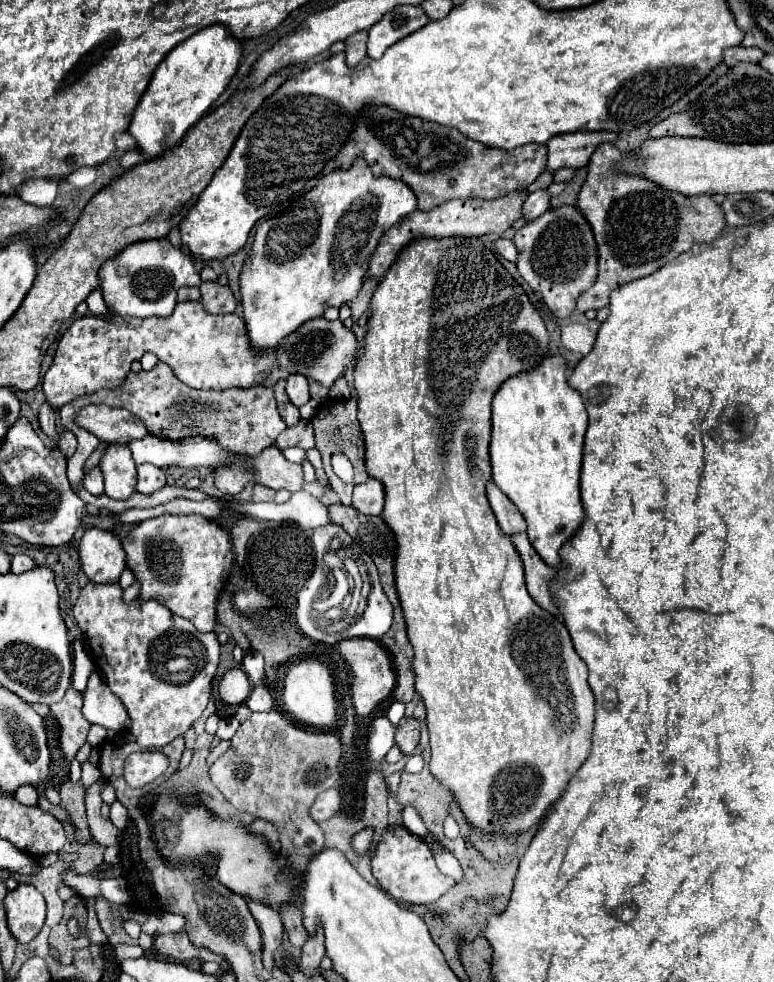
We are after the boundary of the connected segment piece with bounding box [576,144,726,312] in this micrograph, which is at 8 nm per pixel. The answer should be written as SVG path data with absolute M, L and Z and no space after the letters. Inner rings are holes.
M600 144L590 158L588 176L586 176L586 182L578 194L578 208L584 214L584 218L588 220L588 224L592 226L596 246L598 246L598 278L592 284L592 288L588 288L578 298L576 308L580 312L586 312L590 308L600 310L600 308L608 306L608 296L614 288L618 288L620 284L632 282L636 278L644 278L644 276L654 274L656 270L660 270L664 264L672 262L682 252L688 252L694 244L714 242L726 226L724 214L722 214L720 206L712 200L712 194L700 194L700 196L688 198L684 194L664 190L662 186L648 182L648 178L644 178L642 174L630 174L630 172L622 170L620 166L624 162L628 162L630 158L632 158L632 152L618 150L614 144ZM624 260L646 260L646 262L626 264Z

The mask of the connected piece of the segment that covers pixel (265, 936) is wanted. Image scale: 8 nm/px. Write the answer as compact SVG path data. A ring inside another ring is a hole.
M248 900L248 908L252 912L252 916L258 920L260 930L262 930L262 940L264 940L264 948L274 952L280 944L282 944L282 934L284 934L284 922L280 918L278 912L274 912L268 906L260 906L252 900Z

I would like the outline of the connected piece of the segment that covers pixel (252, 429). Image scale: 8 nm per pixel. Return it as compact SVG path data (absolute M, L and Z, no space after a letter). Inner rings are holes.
M158 362L152 370L128 372L128 378L116 390L98 390L86 398L76 398L60 408L62 428L72 430L78 436L78 450L68 460L68 480L72 488L78 488L84 478L84 462L96 450L100 441L88 430L82 430L74 424L74 414L88 404L108 404L130 410L136 418L140 418L152 436L180 442L184 438L214 438L224 450L242 452L248 456L260 454L266 446L272 446L278 434L286 428L286 422L280 418L274 392L266 386L252 388L226 388L226 390L192 390L184 386L170 366Z

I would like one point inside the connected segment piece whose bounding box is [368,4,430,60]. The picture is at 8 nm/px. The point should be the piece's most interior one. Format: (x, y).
(403, 20)

